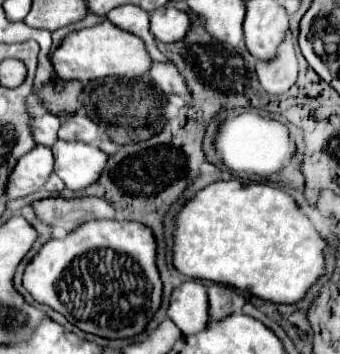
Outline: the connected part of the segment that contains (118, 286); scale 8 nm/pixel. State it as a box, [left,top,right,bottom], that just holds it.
[25,220,161,338]

